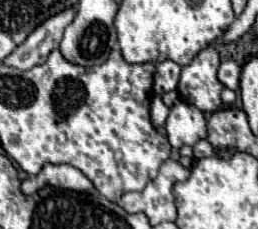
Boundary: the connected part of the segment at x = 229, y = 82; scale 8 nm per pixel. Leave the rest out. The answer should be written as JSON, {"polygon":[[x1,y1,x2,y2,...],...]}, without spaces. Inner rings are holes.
{"polygon":[[222,61,220,69,218,69,218,79,232,91,238,89,238,83,240,83,240,71,242,67,236,63,236,61]]}

